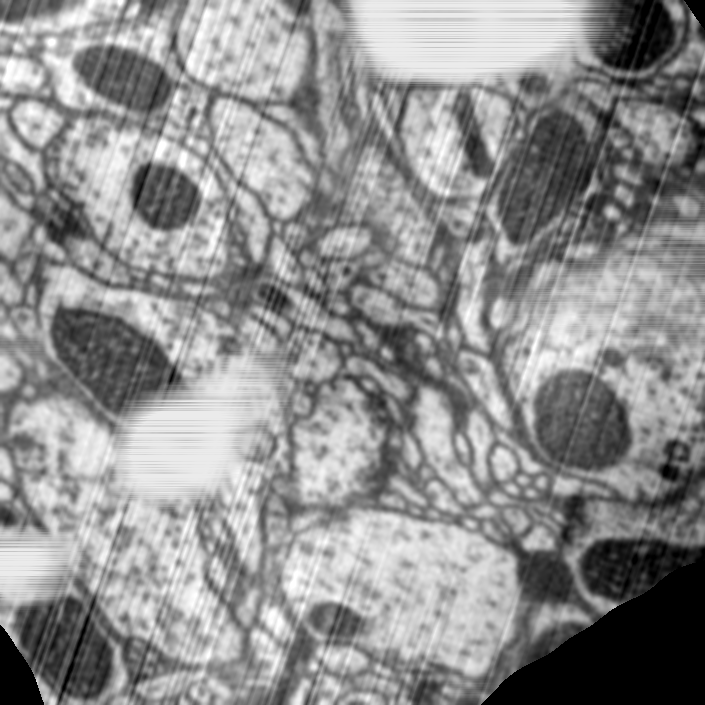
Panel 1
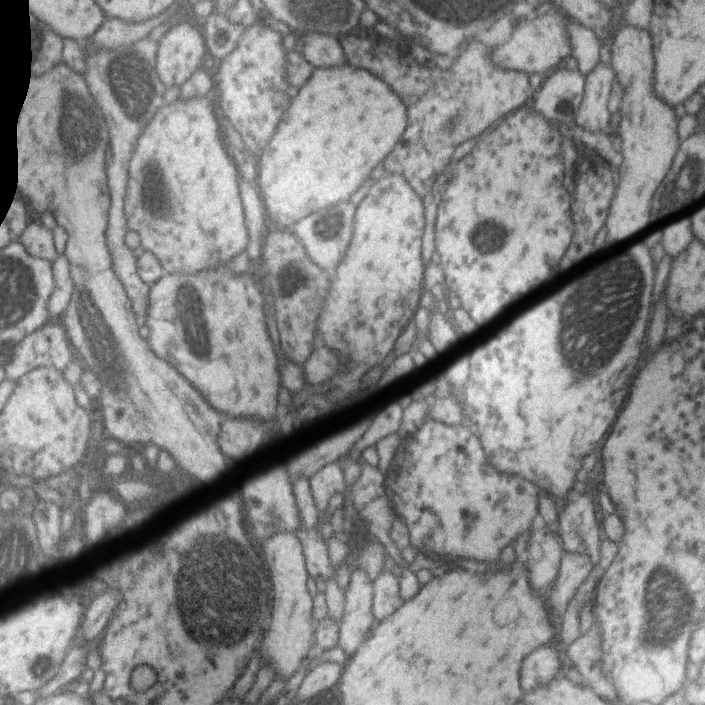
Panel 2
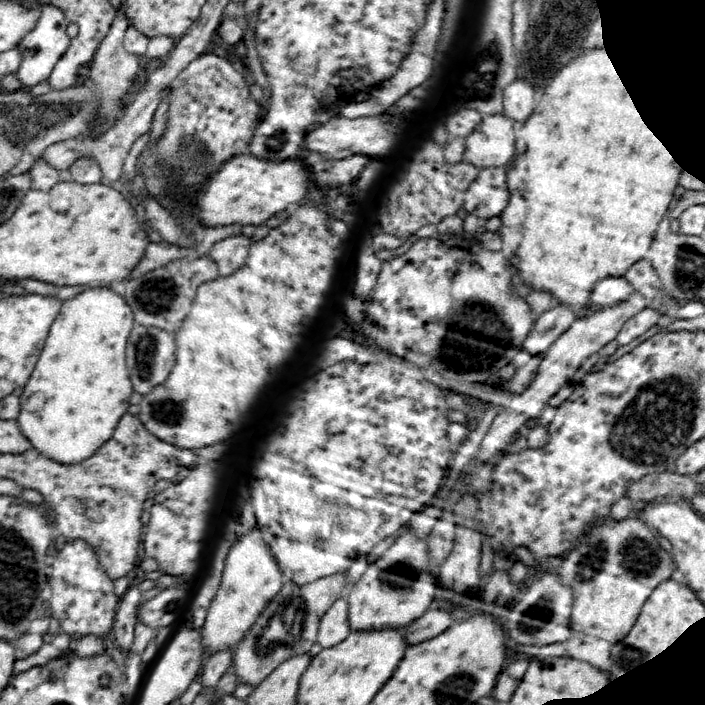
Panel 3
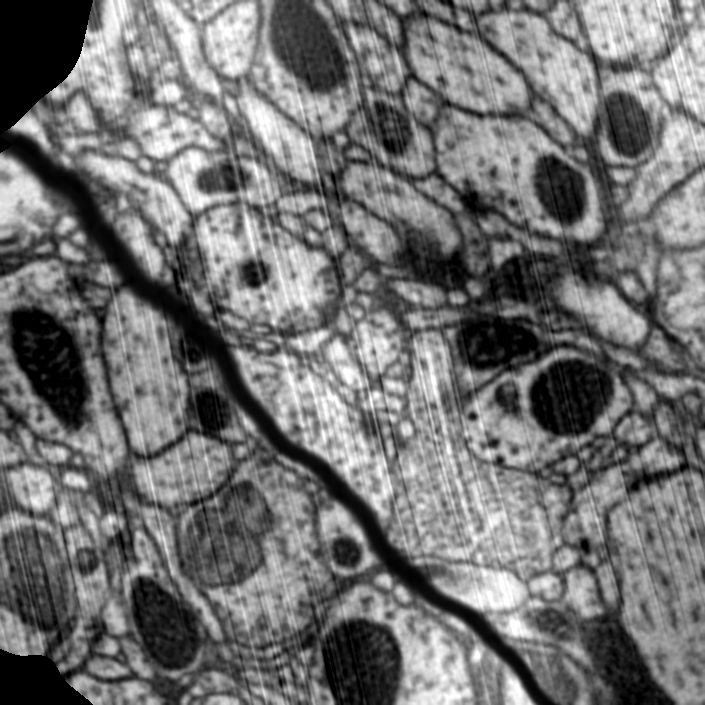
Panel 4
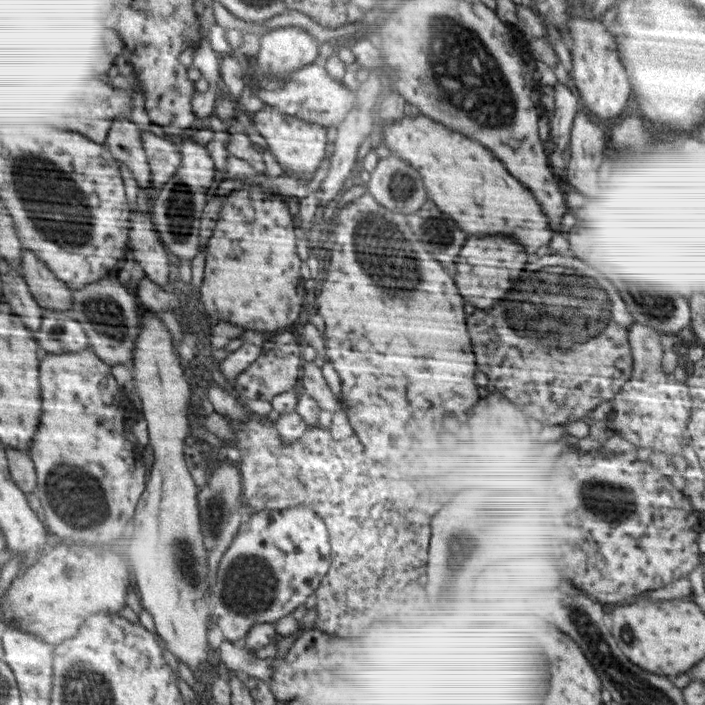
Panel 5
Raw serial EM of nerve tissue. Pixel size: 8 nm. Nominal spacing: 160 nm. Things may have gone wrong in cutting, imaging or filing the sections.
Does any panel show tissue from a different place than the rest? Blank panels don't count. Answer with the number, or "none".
none

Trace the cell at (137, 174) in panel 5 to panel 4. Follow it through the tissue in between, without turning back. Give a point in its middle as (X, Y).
(185, 34)

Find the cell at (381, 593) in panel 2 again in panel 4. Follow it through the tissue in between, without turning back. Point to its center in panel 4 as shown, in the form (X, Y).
(584, 526)

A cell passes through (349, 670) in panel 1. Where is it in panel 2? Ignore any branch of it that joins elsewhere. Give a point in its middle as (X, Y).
(540, 668)

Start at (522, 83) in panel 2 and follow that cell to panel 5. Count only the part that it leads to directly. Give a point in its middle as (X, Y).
(299, 146)

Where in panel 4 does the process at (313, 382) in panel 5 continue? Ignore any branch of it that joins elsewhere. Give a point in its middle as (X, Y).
(337, 351)

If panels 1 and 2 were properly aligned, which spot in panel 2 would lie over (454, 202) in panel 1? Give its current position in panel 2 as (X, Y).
(246, 376)

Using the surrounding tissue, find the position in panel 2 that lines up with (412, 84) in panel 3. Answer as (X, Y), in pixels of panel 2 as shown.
(187, 530)

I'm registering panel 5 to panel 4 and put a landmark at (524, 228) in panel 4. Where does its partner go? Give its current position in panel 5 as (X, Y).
(118, 460)

